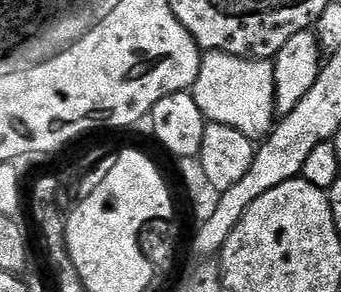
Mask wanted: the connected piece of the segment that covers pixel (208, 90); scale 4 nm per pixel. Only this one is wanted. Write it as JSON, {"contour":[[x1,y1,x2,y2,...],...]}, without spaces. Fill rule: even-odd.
{"contour":[[208,50,191,92,206,120,216,125,233,127,254,141,271,133,277,117,275,111,275,66,270,60,245,60,228,53]]}

